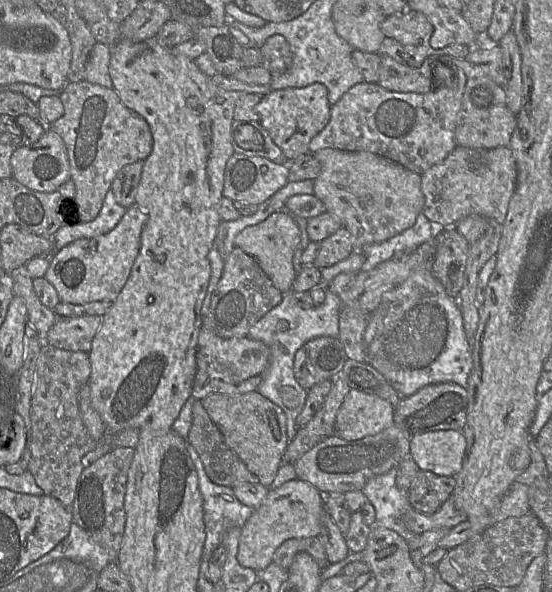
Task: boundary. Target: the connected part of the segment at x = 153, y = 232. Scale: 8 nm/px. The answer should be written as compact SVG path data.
M155 37L141 42L120 39L110 48L109 75L113 82L113 89L117 92L126 107L138 113L146 120L153 138L152 151L144 160L141 179L135 196L135 205L143 208L149 216L142 229L140 251L133 263L124 287L109 310L102 316L102 324L93 338L92 347L89 352L91 374L88 385L91 390L91 403L105 425L104 439L102 441L110 443L110 445L112 444L112 437L114 435L129 428L137 430L150 428L161 432L172 430L174 421L177 419L187 399L191 396L197 368L197 340L202 327L201 307L211 272L208 255L221 222L219 202L223 197L225 167L228 159L235 153L231 144L231 126L234 121L233 112L236 102L242 93L247 93L221 89L198 68L194 60L175 52L171 48L160 45Z

